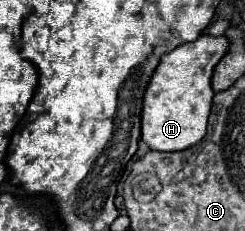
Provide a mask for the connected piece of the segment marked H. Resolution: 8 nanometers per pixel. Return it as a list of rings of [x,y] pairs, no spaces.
[[[200,35],[196,41],[178,45],[178,49],[162,57],[150,77],[142,105],[142,141],[152,151],[184,151],[206,135],[214,97],[210,77],[216,63],[226,55],[228,45],[224,35]]]

